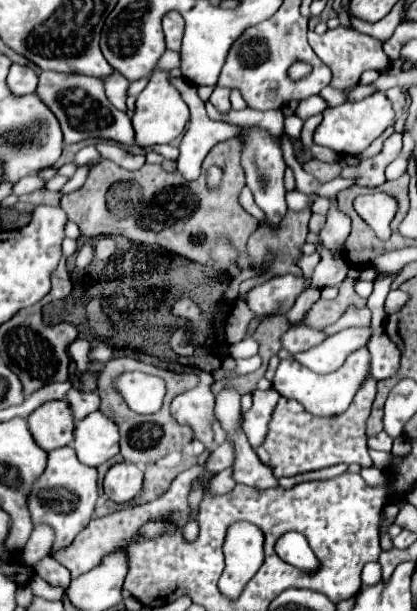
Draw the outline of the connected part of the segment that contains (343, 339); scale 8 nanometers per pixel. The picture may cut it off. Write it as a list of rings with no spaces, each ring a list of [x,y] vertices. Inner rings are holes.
[[[345,329],[332,335],[321,343],[303,353],[293,355],[301,365],[309,367],[315,373],[331,373],[343,365],[347,355],[355,351],[355,347],[363,347],[371,339],[371,329]]]

